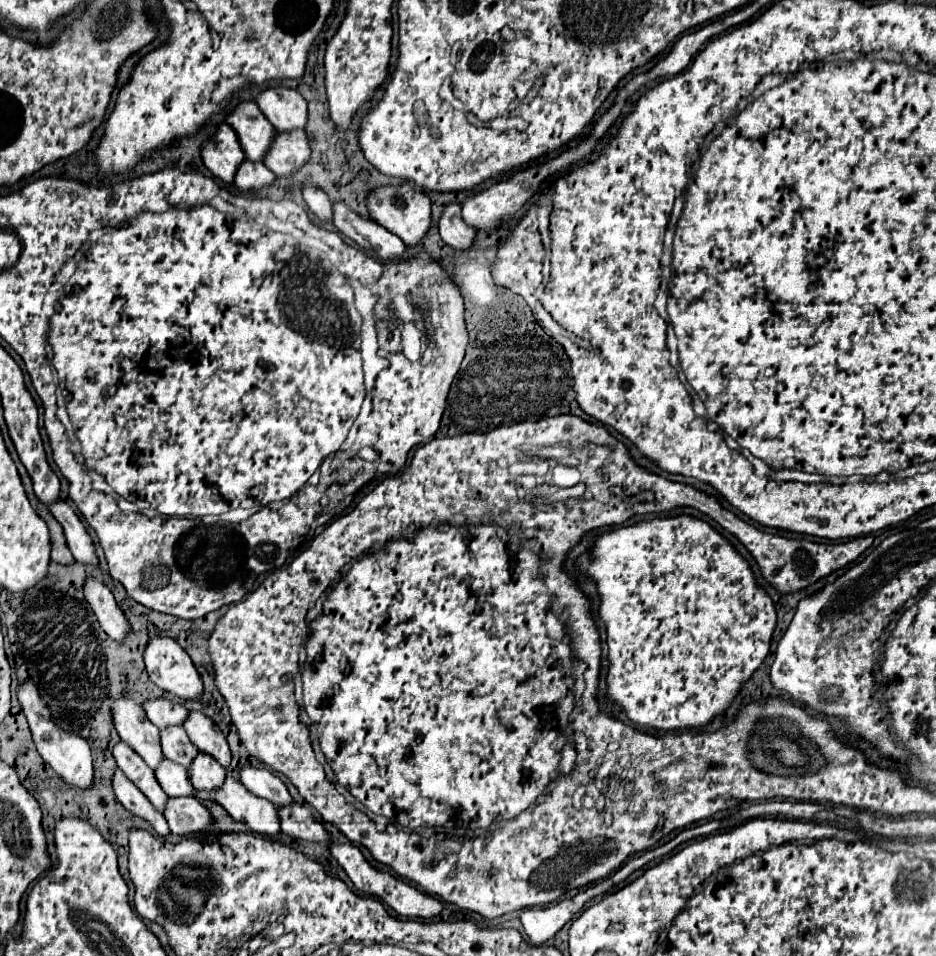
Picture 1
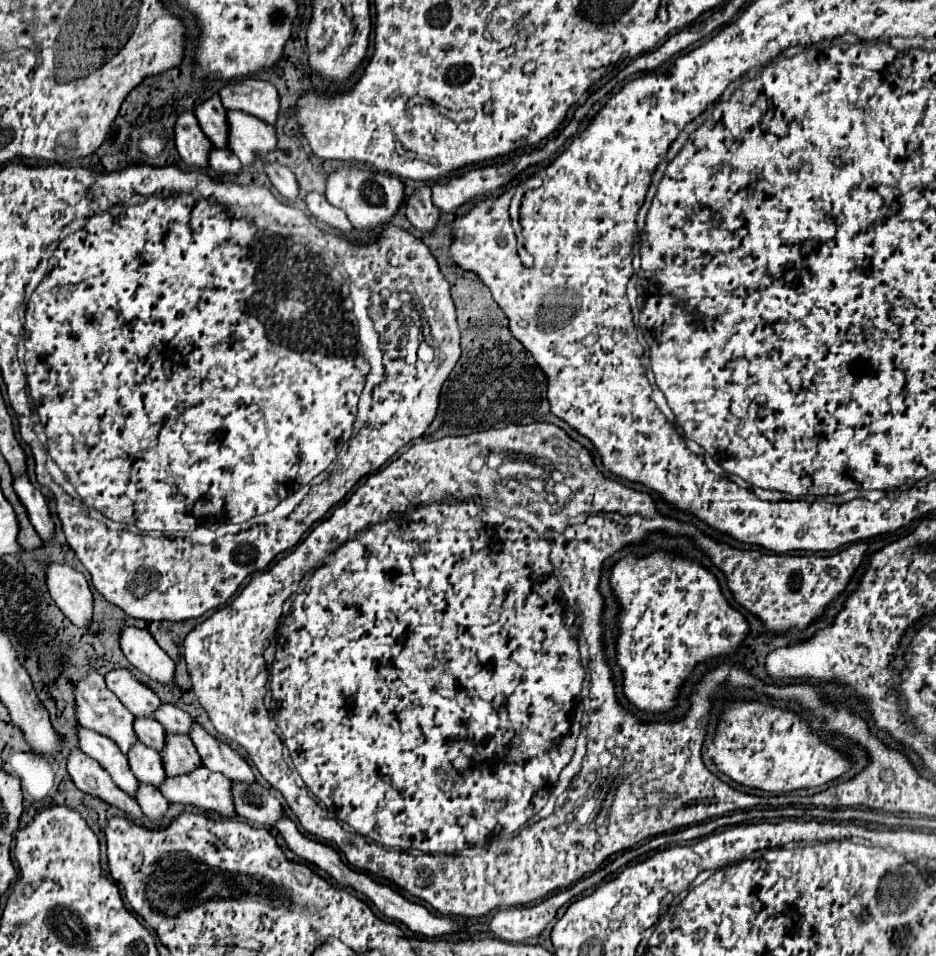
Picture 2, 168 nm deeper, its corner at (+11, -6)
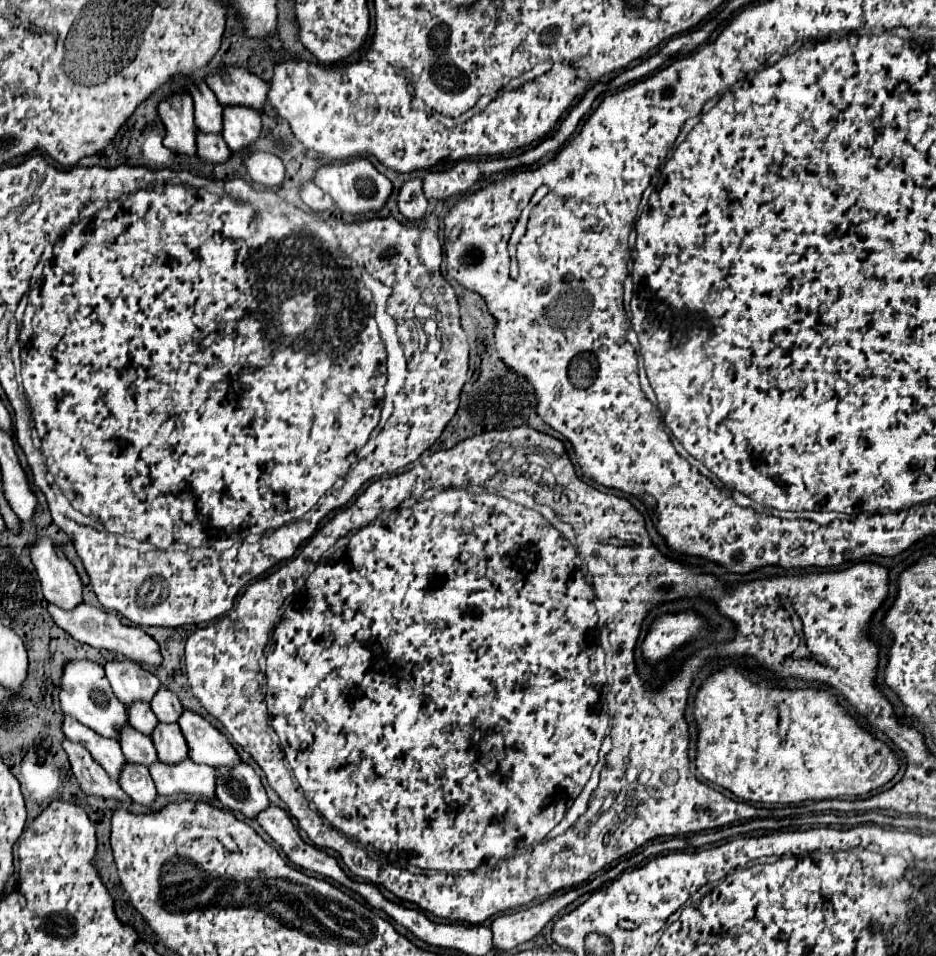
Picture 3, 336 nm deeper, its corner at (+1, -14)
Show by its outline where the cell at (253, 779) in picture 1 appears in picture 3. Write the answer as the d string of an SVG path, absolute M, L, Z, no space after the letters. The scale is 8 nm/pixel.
M183 711L179 727L187 739L189 757L195 763L211 767L235 767L241 763L235 747L201 715Z

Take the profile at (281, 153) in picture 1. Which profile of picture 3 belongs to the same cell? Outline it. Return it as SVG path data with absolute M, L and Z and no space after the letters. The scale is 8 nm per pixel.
M225 107L223 109L223 139L231 151L239 153L251 149L261 137L261 117L249 107Z

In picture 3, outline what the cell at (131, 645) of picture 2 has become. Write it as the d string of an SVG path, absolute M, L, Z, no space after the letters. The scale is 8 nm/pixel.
M81 603L73 611L63 611L63 609L55 607L55 605L49 605L49 613L51 613L53 621L61 629L65 629L73 639L77 639L81 643L121 653L123 657L127 657L127 659L131 659L135 663L149 663L153 667L159 667L159 663L163 663L163 655L159 651L159 643L155 643L155 639L151 635L147 635L143 629L123 625L121 619L111 615L111 613L105 613L105 611L95 609L91 605L85 605L85 603Z

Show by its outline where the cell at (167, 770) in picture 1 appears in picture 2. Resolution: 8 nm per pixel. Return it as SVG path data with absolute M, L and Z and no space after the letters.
M137 741L129 753L129 767L133 771L133 775L141 781L141 783L151 783L155 787L159 787L161 779L165 779L165 771L161 769L161 757L155 749L145 747L141 741Z

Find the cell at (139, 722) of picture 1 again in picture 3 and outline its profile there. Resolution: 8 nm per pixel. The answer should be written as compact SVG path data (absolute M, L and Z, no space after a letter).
M69 661L63 671L63 681L61 681L61 709L65 715L71 715L73 719L81 721L95 733L103 737L111 737L119 741L119 731L127 727L127 707L115 699L111 685L107 683L105 671L101 665L93 661Z

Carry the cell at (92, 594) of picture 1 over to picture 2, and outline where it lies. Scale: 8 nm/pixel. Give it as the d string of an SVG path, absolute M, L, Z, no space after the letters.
M49 563L45 567L45 583L51 599L61 609L61 613L79 627L91 625L91 589L87 579L69 565Z

